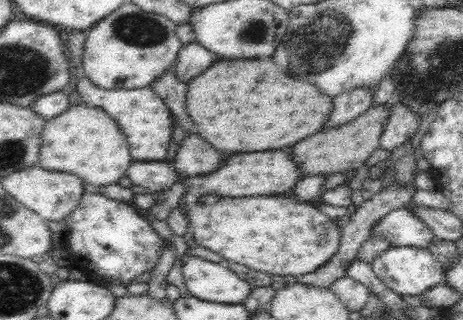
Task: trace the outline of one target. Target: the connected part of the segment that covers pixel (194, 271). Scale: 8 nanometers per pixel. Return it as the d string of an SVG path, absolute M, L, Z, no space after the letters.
M184 254L181 257L182 275L184 283L194 297L204 301L213 301L223 304L242 304L248 297L252 286L241 279L234 271L206 259Z

